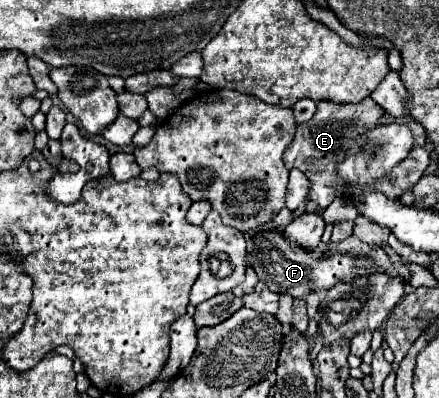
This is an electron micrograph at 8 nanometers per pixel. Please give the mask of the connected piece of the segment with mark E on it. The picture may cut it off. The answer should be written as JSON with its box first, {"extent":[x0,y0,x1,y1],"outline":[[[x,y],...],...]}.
{"extent":[284,98,420,208],"outline":[[[364,98],[358,104],[320,102],[316,114],[312,116],[312,120],[308,120],[308,122],[298,126],[292,144],[284,152],[284,164],[286,164],[288,170],[298,168],[298,170],[302,170],[306,174],[306,178],[312,182],[308,198],[314,200],[320,208],[326,208],[332,200],[342,198],[342,196],[344,198],[350,196],[348,194],[350,186],[338,178],[338,164],[346,158],[346,150],[352,146],[352,138],[368,132],[370,128],[386,126],[386,124],[392,124],[392,122],[410,124],[412,130],[414,130],[414,126],[420,126],[410,116],[406,116],[406,118],[392,118],[384,108],[380,108],[380,116],[378,116],[378,104],[372,98]]]}

